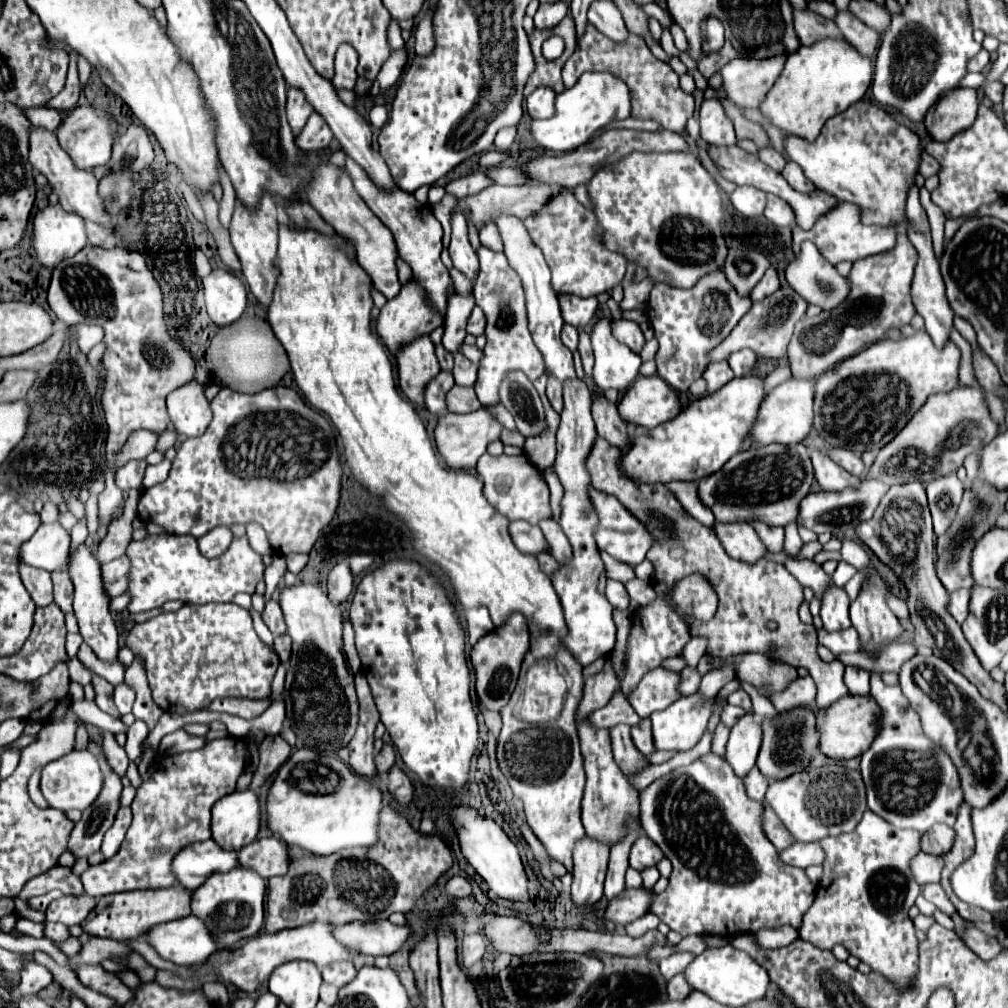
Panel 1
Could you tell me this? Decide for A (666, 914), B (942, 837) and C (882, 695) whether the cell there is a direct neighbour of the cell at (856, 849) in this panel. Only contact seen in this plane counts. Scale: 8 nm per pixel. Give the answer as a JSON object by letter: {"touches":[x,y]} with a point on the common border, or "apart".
{"A":{"touches":[808,908]},"B":{"touches":[919,842]},"C":{"touches":[891,823]}}

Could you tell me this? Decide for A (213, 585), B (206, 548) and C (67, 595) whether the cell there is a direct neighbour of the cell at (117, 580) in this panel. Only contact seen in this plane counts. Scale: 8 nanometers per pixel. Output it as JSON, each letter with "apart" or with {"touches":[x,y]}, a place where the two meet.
{"A":{"touches":[127,571]},"B":"apart","C":"apart"}

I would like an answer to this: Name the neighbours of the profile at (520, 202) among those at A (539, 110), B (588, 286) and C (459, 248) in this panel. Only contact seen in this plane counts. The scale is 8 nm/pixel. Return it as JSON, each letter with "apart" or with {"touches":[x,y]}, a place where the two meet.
{"A":"apart","B":{"touches":[542,205]},"C":{"touches":[458,212]}}

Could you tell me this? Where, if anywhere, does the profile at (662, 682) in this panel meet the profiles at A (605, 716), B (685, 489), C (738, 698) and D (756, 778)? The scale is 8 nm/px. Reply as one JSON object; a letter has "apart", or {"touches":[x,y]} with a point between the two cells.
{"A":{"touches":[632,706]},"B":"apart","C":"apart","D":"apart"}

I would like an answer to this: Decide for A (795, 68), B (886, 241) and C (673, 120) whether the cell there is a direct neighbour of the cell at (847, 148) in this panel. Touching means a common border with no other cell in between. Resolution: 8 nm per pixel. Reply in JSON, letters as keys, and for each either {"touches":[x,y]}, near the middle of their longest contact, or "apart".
{"A":{"touches":[823,125]},"B":{"touches":[863,215]},"C":"apart"}

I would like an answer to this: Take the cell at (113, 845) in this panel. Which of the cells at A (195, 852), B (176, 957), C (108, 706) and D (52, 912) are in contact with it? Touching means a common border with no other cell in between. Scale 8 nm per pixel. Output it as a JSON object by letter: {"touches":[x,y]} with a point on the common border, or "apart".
{"A":"apart","B":"apart","C":"apart","D":"apart"}

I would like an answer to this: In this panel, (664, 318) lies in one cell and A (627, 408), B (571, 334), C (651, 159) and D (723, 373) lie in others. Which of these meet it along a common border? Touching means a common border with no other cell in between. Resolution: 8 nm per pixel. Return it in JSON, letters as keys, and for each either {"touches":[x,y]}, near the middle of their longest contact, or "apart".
{"A":{"touches":[667,383]},"B":"apart","C":{"touches":[687,288]},"D":{"touches":[705,369]}}

